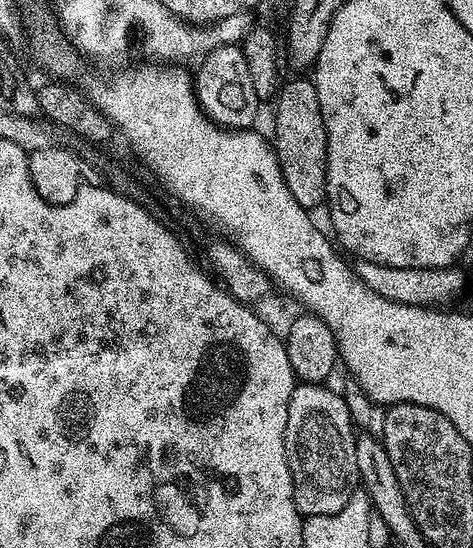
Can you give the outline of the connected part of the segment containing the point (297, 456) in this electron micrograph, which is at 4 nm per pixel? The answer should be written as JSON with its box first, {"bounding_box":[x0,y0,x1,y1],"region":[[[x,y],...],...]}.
{"bounding_box":[286,383,360,518],"region":[[[295,383],[292,398],[288,398],[288,426],[286,427],[286,457],[292,470],[294,501],[303,518],[314,515],[332,515],[344,509],[354,492],[359,491],[360,481],[356,464],[356,429],[350,418],[345,399],[338,396],[325,383]]]}

